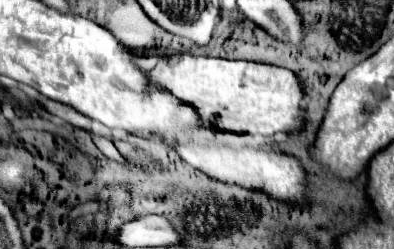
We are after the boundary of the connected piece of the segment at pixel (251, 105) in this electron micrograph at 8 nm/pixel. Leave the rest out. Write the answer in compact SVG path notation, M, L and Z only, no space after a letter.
M190 54L158 56L156 66L148 72L152 84L160 84L166 92L174 92L184 104L192 104L200 112L204 124L210 124L222 132L238 134L288 134L304 128L302 118L302 86L300 80L286 68L224 60L224 58L202 58Z

